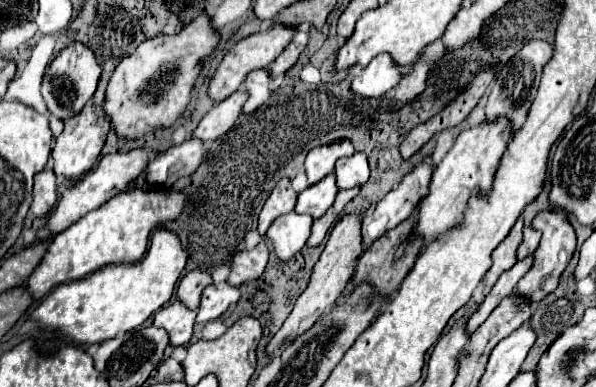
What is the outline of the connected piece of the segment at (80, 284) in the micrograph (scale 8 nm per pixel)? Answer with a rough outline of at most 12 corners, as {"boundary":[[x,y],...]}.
{"boundary":[[153,231],[143,261],[59,285],[31,319],[75,345],[143,325],[187,263]]}

